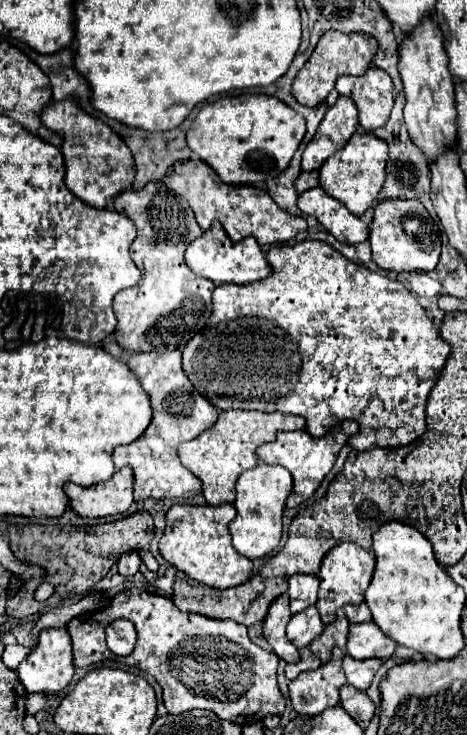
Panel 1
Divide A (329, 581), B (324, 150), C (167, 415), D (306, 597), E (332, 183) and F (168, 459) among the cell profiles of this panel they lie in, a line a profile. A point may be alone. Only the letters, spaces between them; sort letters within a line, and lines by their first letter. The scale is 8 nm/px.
A
B
C F
D
E

